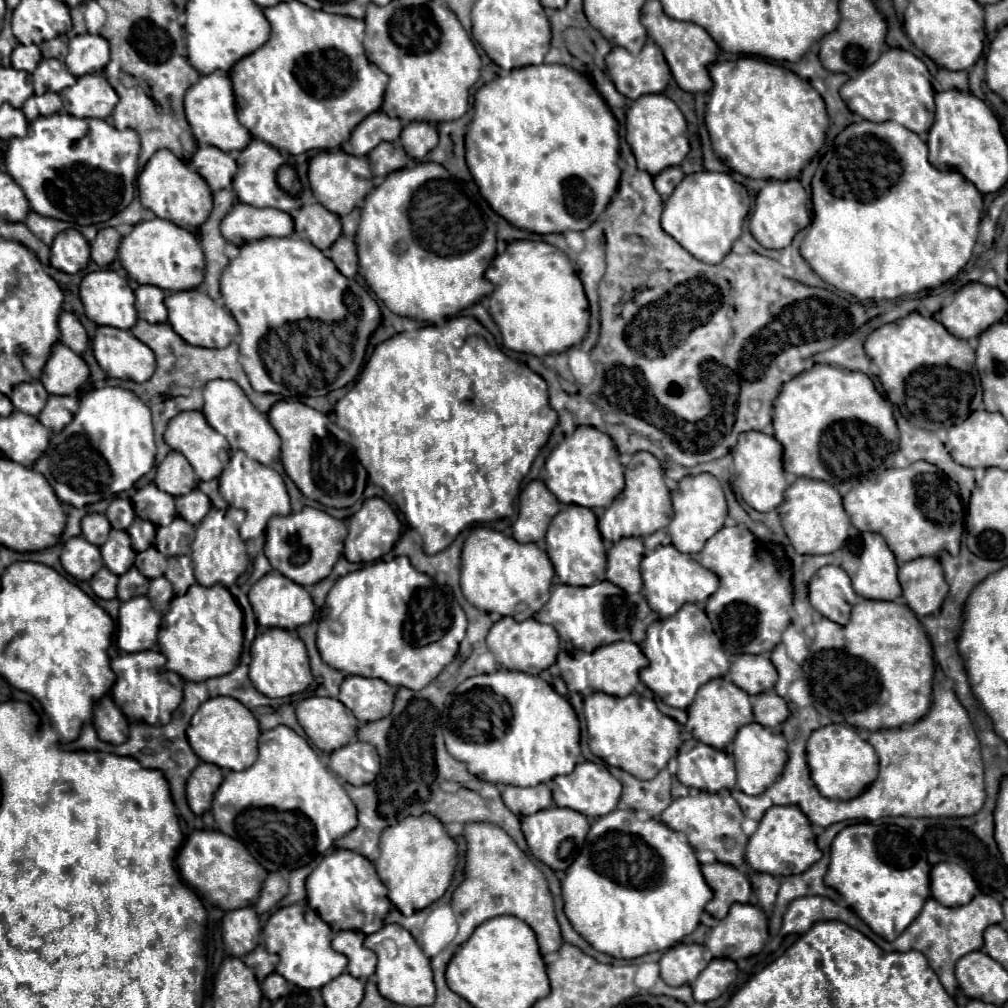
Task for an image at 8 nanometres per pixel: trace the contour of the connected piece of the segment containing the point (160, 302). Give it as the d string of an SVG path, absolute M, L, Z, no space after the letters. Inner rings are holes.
M141 285L135 291L137 297L137 313L141 319L149 323L165 323L167 307L165 307L165 291L155 285Z

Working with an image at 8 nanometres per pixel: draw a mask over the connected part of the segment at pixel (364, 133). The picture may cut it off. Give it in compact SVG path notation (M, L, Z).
M375 111L373 115L367 115L351 135L353 155L365 157L373 147L377 147L381 141L397 141L401 133L401 121L385 115L383 111Z

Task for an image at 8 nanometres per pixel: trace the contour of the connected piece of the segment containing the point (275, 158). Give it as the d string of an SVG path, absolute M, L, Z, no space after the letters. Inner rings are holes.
M253 139L245 151L237 157L237 175L233 179L232 187L241 203L253 205L253 207L275 207L281 211L295 211L303 205L315 203L313 191L307 181L307 161L303 157L283 155L275 147L267 145L261 139ZM279 173L289 173L289 187L279 183Z

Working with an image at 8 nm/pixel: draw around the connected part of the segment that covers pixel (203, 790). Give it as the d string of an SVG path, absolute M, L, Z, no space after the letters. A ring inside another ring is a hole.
M199 763L187 781L187 801L195 815L203 815L211 809L213 795L223 781L221 767L213 763Z

